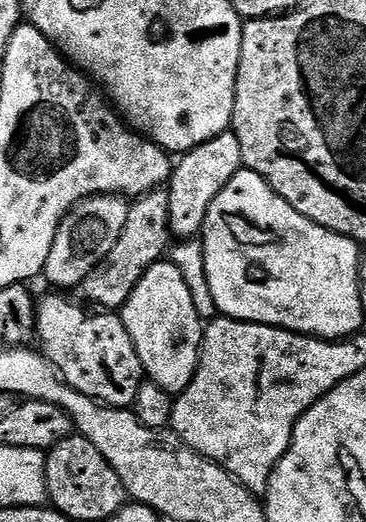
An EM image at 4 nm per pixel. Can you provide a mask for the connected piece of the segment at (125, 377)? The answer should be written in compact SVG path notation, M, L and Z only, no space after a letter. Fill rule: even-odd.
M52 291L49 297L39 298L36 307L39 348L70 387L102 405L129 408L138 395L145 371L123 320L112 311L96 311L93 317L84 317L85 306L75 305L64 297L67 296Z

